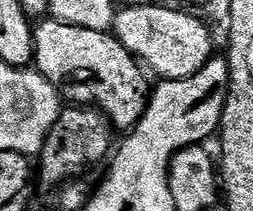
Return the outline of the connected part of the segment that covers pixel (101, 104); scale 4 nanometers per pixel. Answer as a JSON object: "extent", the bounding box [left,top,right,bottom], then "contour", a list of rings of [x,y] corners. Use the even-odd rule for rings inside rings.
{"extent":[34,17,148,133],"contour":[[[50,17],[44,18],[34,32],[34,70],[45,76],[64,100],[71,99],[67,101],[102,111],[110,119],[112,128],[119,130],[120,127],[123,133],[139,124],[147,111],[148,76],[139,60],[128,53],[114,34],[81,29]]]}

